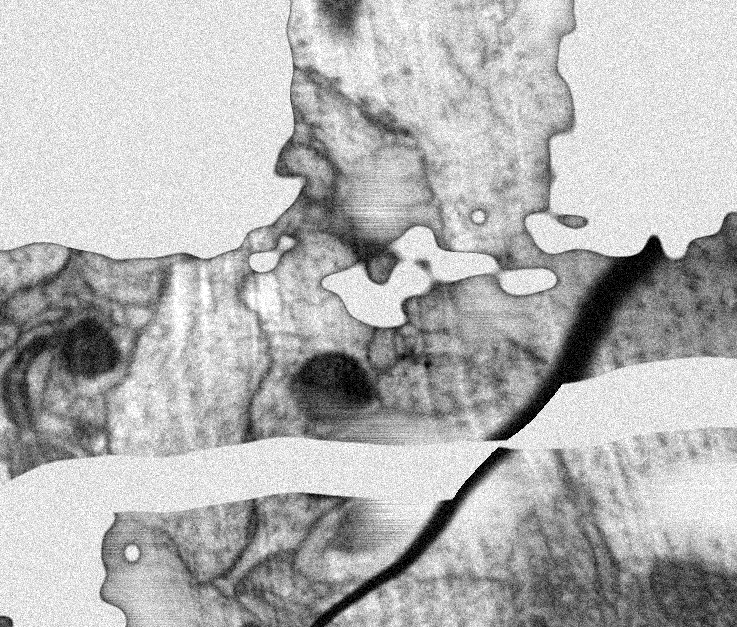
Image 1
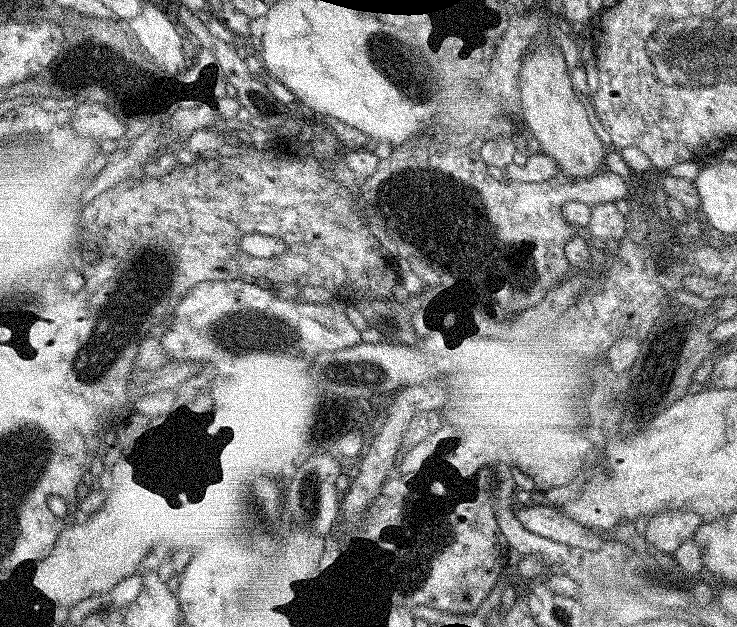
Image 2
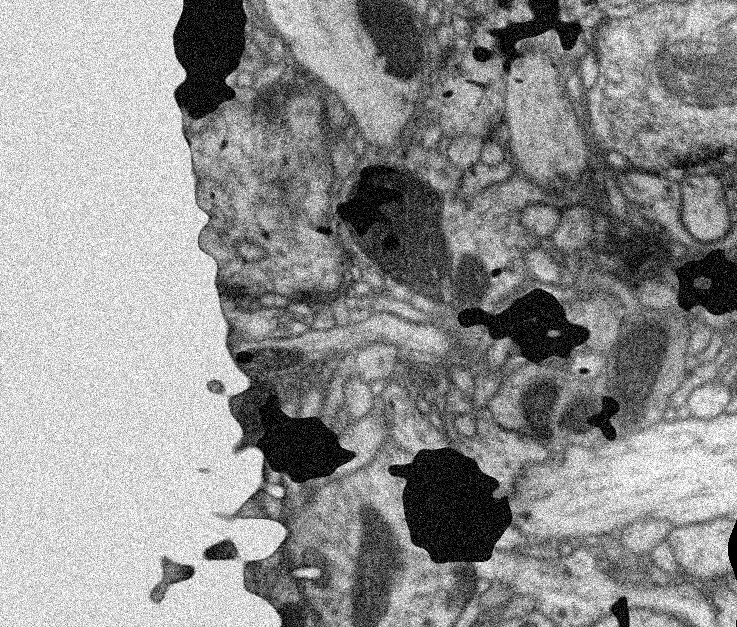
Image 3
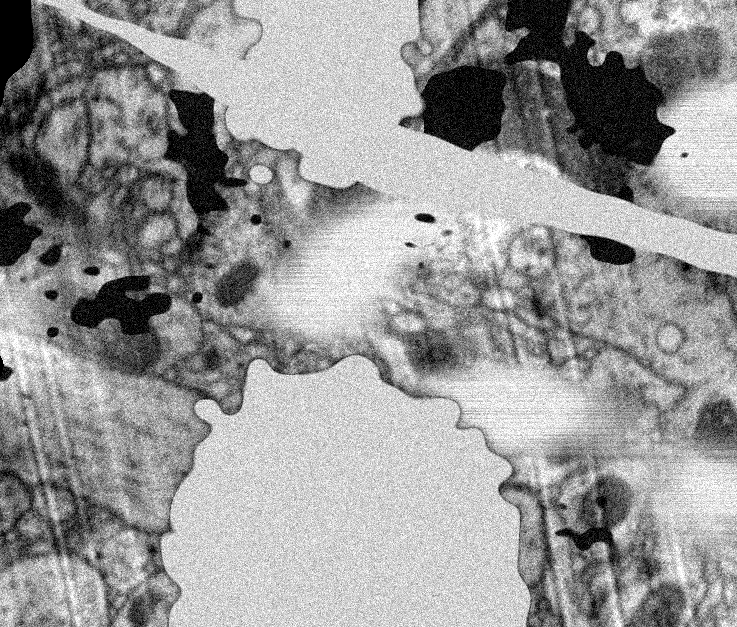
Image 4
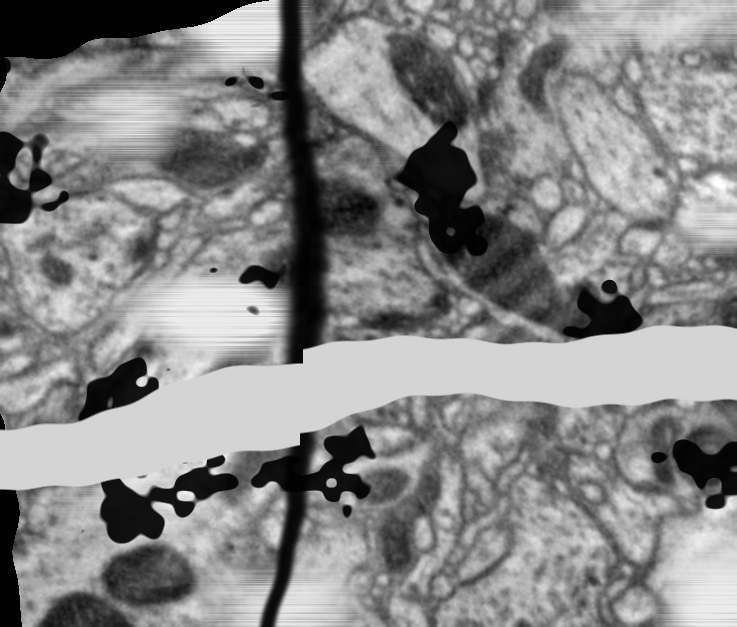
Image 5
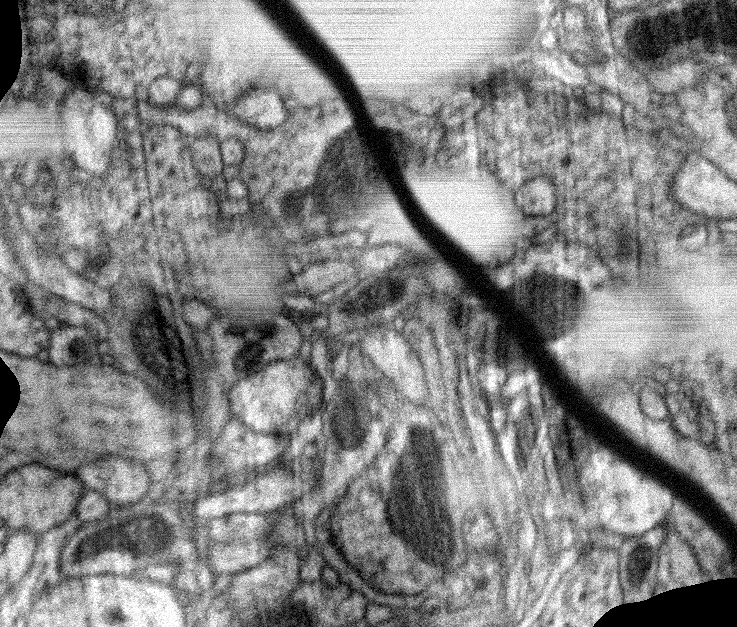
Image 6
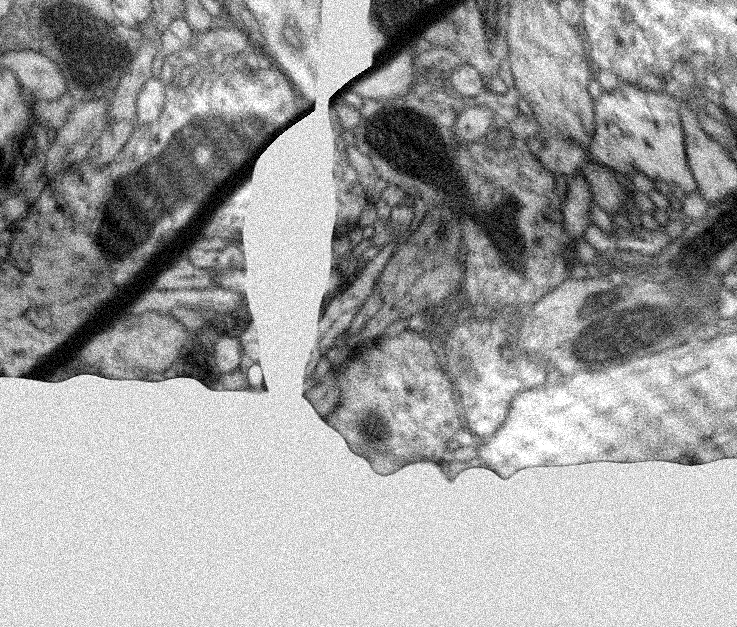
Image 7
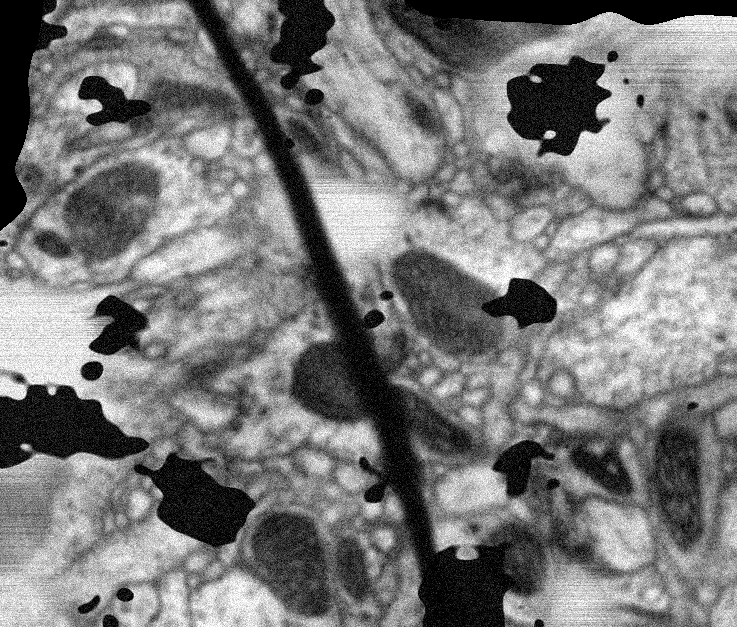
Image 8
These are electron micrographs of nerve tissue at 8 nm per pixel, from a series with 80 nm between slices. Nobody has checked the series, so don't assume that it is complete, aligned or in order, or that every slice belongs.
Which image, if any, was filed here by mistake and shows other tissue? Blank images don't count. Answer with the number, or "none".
1

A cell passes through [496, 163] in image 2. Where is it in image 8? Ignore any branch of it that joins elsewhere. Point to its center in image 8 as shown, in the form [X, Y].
[527, 224]

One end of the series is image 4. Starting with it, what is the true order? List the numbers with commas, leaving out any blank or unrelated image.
4, 7, 5, 3, 2, 6, 8

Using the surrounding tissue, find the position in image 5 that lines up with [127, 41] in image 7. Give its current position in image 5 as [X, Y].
[248, 148]

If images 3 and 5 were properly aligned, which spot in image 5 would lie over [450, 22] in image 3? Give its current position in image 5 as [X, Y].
[482, 56]

